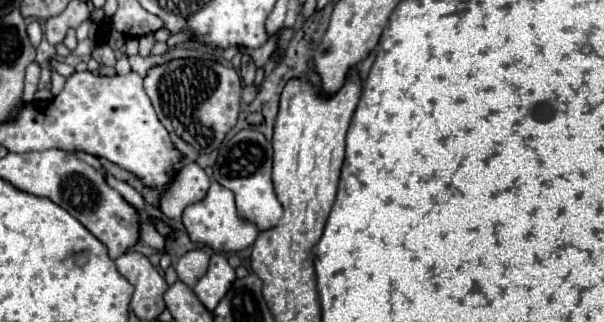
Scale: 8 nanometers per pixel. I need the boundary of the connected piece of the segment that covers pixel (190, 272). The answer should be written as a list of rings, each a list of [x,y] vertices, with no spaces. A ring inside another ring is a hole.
[[[191,250],[179,258],[177,276],[181,282],[193,288],[195,282],[207,272],[207,266],[209,266],[209,254],[203,250]]]

